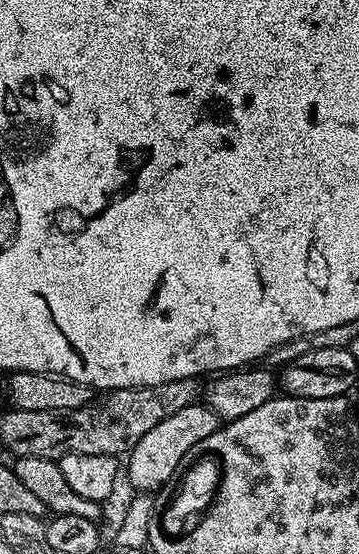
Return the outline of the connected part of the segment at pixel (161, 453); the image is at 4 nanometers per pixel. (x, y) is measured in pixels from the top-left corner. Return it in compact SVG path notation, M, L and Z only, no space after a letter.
M204 403L182 407L182 411L170 415L170 419L162 419L162 423L157 423L150 432L142 435L131 453L127 454L126 477L128 473L128 481L133 485L133 490L155 494L163 485L169 484L181 472L182 455L186 455L190 447L202 443L202 439L216 432L221 424L214 410Z

